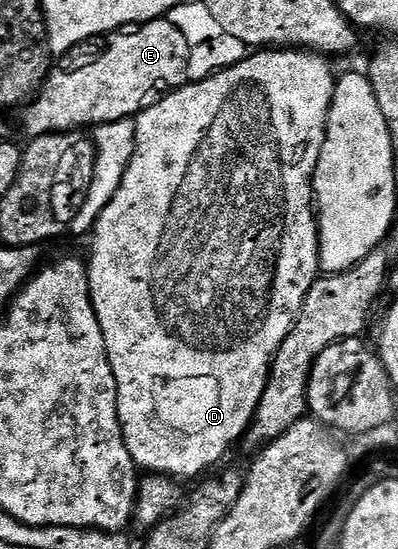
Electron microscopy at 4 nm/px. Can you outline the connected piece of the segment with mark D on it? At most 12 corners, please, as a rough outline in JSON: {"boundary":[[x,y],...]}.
{"boundary":[[337,79],[134,117],[87,284],[136,469],[250,429],[321,270]]}

